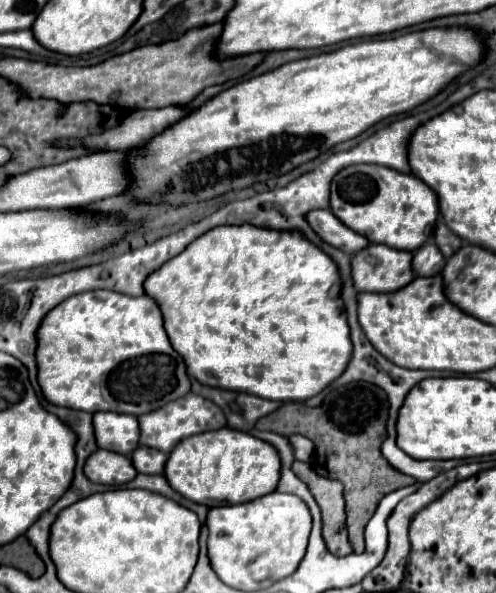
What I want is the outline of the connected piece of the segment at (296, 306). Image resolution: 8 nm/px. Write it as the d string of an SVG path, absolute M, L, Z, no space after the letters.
M246 223L224 225L224 227L214 227L206 231L202 237L192 241L182 253L178 253L176 257L160 265L156 271L152 271L144 281L144 291L148 297L152 297L158 303L164 315L164 327L170 337L170 343L176 349L176 353L182 355L186 363L186 373L192 379L208 387L218 387L218 389L236 391L236 393L250 393L250 395L272 399L272 401L310 399L318 395L326 385L330 385L344 371L344 365L348 363L348 357L352 355L352 341L350 341L350 329L346 323L344 305L334 295L338 287L340 287L340 275L334 261L326 253L320 253L320 249L316 249L314 245L308 245L304 237L292 237L292 233L276 233L274 229L260 229Z

